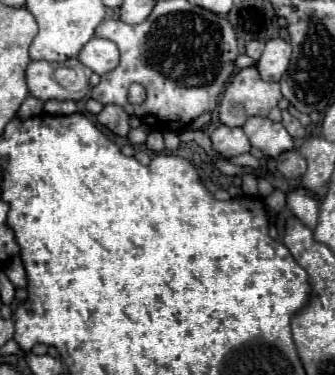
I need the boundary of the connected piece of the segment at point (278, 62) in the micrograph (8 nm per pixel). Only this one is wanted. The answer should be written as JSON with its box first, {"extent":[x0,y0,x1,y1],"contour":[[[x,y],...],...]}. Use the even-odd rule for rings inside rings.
{"extent":[257,39,291,81],"contour":[[[283,39],[267,41],[265,51],[263,51],[261,59],[257,61],[257,71],[259,71],[261,79],[279,81],[289,67],[289,59],[291,59],[291,45],[289,43],[285,43]]]}

